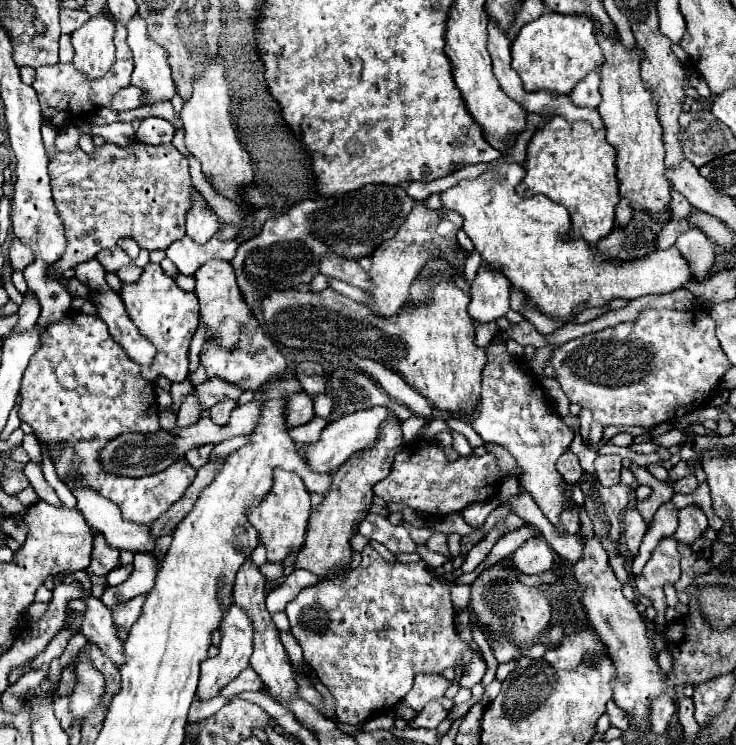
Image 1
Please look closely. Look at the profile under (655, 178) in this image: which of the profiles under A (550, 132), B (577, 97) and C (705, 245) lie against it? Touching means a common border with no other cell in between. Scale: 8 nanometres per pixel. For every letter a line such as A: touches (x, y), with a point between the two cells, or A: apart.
A: touches (615, 160)
B: touches (598, 90)
C: apart

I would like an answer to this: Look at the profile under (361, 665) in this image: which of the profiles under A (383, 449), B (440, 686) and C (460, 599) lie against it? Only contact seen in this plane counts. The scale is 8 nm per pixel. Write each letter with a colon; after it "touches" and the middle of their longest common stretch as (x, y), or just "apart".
A: touches (329, 578)
B: touches (415, 676)
C: touches (451, 598)

